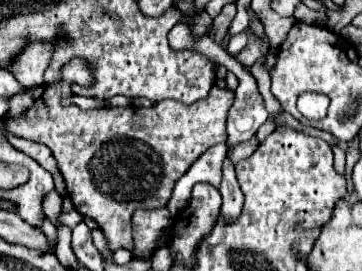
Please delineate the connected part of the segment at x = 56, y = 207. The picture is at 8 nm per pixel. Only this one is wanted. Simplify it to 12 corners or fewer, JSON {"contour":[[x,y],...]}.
{"contour":[[51,192],[43,202],[45,214],[63,214],[63,198]]}

